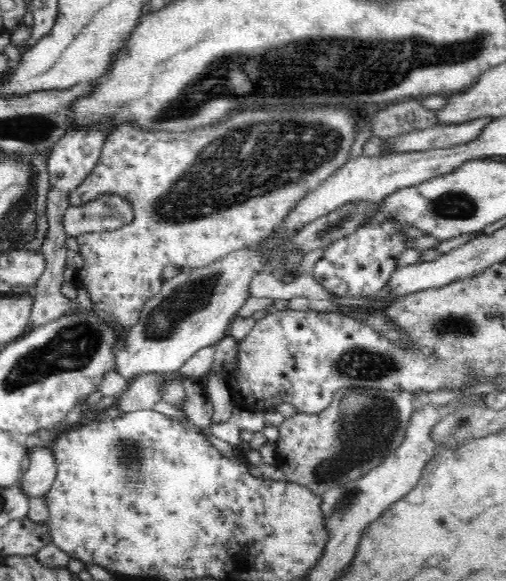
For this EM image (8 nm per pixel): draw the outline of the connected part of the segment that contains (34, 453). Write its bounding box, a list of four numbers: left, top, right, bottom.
[21,445,55,498]

